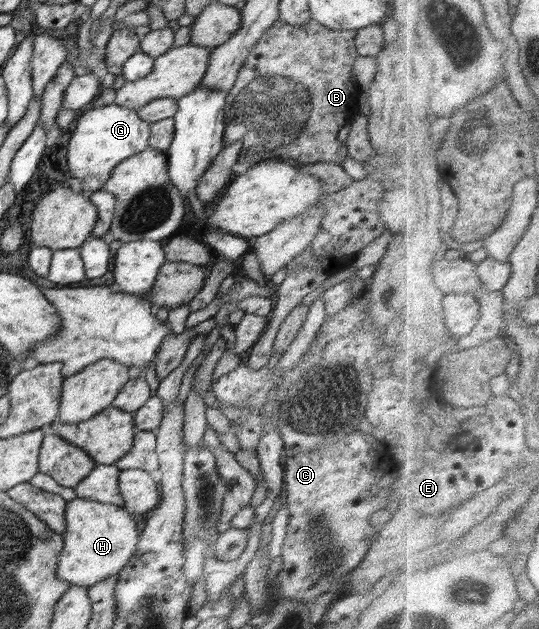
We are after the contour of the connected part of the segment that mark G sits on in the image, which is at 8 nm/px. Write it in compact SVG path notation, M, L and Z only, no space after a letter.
M115 104L95 107L77 118L77 126L67 144L67 165L71 177L81 181L82 190L98 191L111 178L113 168L131 155L149 148L151 124L143 121L137 112Z

